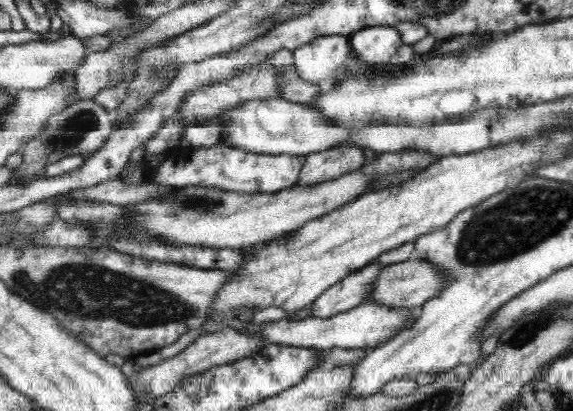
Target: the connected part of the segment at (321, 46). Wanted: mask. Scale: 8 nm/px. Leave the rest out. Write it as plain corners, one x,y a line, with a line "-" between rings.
345,35
321,36
294,51
299,77
311,84
335,78
338,66
353,56
349,36

